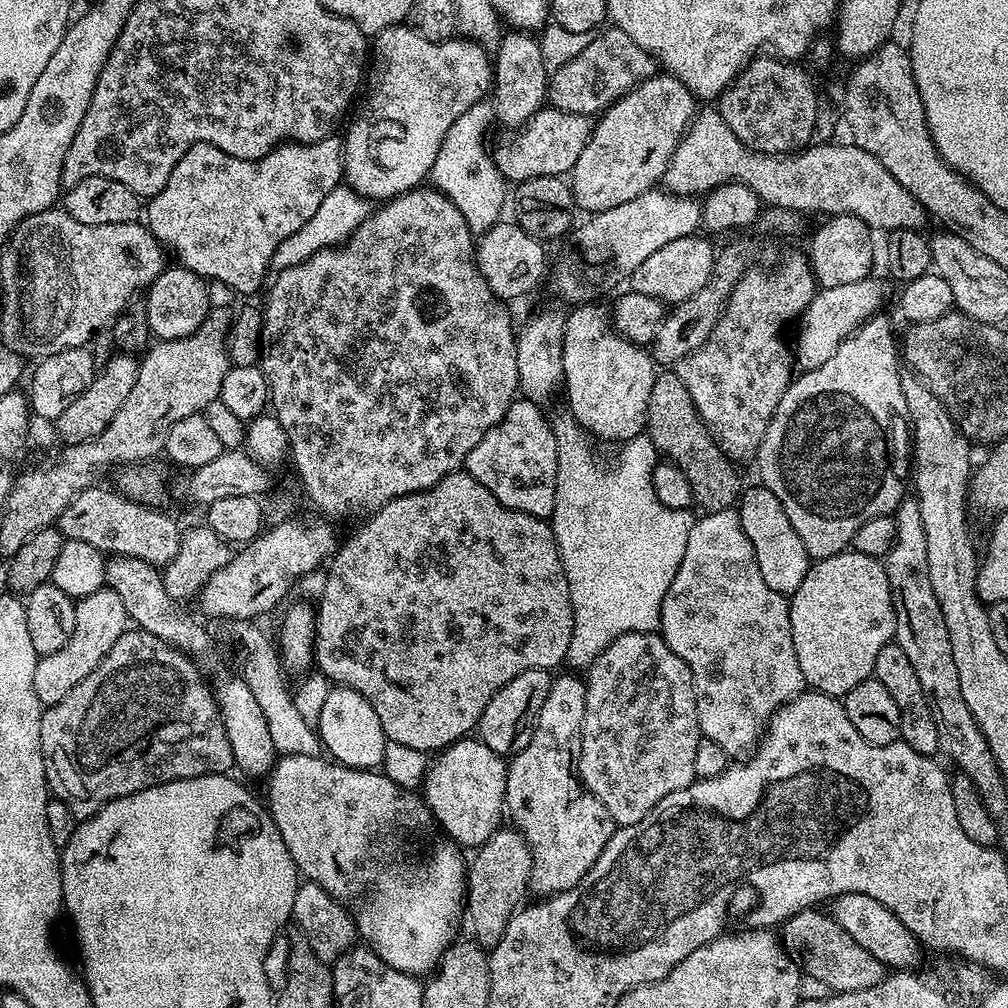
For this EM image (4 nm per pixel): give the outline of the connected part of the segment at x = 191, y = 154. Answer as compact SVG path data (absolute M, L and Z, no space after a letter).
M335 135L312 144L285 142L261 160L234 158L213 144L196 144L182 154L163 190L147 201L146 227L180 259L177 261L183 267L203 276L205 281L217 280L236 292L252 292L270 272L277 246L314 218L322 198L341 187L343 174L344 149Z

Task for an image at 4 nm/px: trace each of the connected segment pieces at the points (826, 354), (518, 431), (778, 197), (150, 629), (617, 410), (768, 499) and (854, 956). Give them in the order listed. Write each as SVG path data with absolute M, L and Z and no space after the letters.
M875 278L849 282L847 286L820 288L798 317L800 329L796 332L796 344L794 340L795 367L809 372L822 366L822 362L826 362L826 358L830 358L830 354L838 350L843 340L852 335L869 316L881 311L880 299L883 296L884 292Z
M517 398L512 401L510 410L491 428L470 450L464 459L463 467L502 506L510 510L518 510L522 514L551 517L554 510L554 486L558 474L558 446L556 435L552 429L552 421L546 415L539 403L527 398Z
M704 106L697 111L693 121L688 125L684 136L678 142L674 154L664 171L662 184L667 191L676 196L692 196L704 194L720 185L735 181L744 184L754 194L759 196L765 205L785 207L786 210L798 211L803 214L810 212L824 212L828 216L857 216L866 222L869 228L879 230L884 234L895 228L923 229L926 213L911 194L874 158L874 154L866 154L854 142L848 144L816 144L805 146L791 154L783 152L757 152L754 148L747 148L741 140L726 126L722 114L715 107Z
M112 556L105 563L106 584L114 593L115 599L126 606L129 621L141 633L153 636L174 646L180 652L196 661L205 671L216 695L216 705L220 708L220 717L226 726L226 736L232 747L232 759L235 767L241 768L248 776L267 777L278 759L274 738L270 736L270 726L258 706L250 686L246 686L243 675L231 672L224 665L212 636L172 597L169 585L160 577L161 569L154 564L147 564L138 558L129 556Z
M584 302L573 307L576 309L573 312L569 311L564 321L564 345L562 346L564 383L562 388L563 391L568 391L566 408L597 441L627 442L645 431L648 423L648 399L650 390L654 390L658 365L652 359L652 353L647 347L621 336L614 327L609 309L596 303Z
M763 486L745 487L740 493L738 511L740 525L750 538L750 546L754 546L754 558L758 562L758 570L762 570L762 578L770 590L778 590L778 594L791 597L798 586L802 586L802 578L806 578L810 558L806 554L806 546L802 546L802 538L798 538L798 530L790 526L790 518L786 518L786 510L782 510L782 502L770 494Z
M820 910L799 912L784 921L782 943L784 951L807 975L826 982L833 993L866 990L882 982L886 975L885 964L878 962L870 950L862 950L862 946L858 946L858 942L854 942L854 938L850 938L850 934L846 934L846 930L842 930L831 915L824 913L823 916Z

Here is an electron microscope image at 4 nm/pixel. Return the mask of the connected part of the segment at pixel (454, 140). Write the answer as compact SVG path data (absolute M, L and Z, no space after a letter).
M481 102L470 106L460 118L446 130L446 138L442 138L442 150L438 150L438 158L434 158L434 166L430 173L431 187L444 192L458 206L462 218L466 218L468 227L473 233L483 234L494 227L501 219L500 211L504 208L504 176L496 169L493 153L484 145L484 135L488 127L493 127L494 113L491 103Z

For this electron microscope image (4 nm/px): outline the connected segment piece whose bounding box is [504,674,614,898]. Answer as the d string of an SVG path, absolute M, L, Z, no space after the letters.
M568 675L572 676L553 679L550 694L538 710L534 734L526 742L526 750L511 757L506 778L506 812L532 851L530 888L540 898L573 888L598 862L614 831L606 806L584 787L578 775L588 686L576 677L579 675Z

